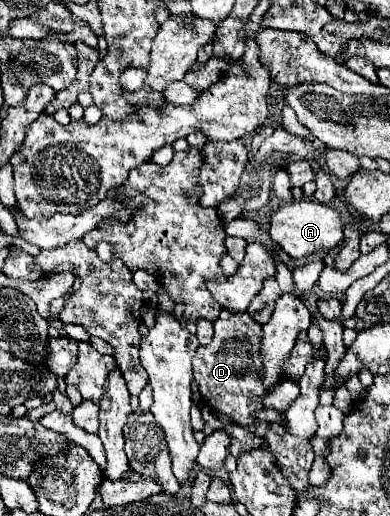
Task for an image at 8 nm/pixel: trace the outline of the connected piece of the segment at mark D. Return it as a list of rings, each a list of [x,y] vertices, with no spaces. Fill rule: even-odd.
[[[222,311],[214,323],[212,343],[208,347],[198,347],[196,357],[194,357],[194,381],[198,383],[198,391],[200,391],[204,405],[208,405],[220,413],[226,413],[232,421],[236,421],[244,429],[248,429],[248,425],[256,423],[252,413],[264,409],[262,399],[268,395],[268,391],[264,389],[264,385],[260,381],[260,369],[262,369],[262,365],[260,365],[260,329],[262,327],[258,323],[254,323],[248,313]]]

